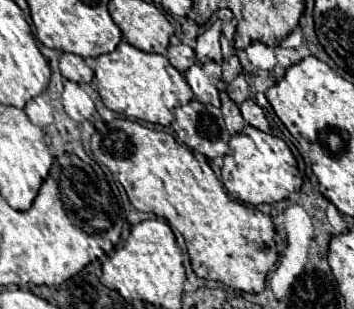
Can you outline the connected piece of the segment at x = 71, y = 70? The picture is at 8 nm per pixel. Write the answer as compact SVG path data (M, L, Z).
M62 54L60 72L62 72L64 78L68 78L72 82L78 82L78 84L88 84L94 78L94 72L84 62L84 58L80 58L76 54Z

